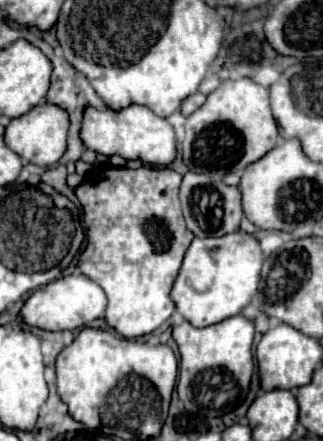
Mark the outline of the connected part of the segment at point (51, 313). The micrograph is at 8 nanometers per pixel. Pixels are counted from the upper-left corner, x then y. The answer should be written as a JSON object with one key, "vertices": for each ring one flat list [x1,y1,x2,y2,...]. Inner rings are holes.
{"vertices":[[69,275,69,277,51,281,49,285,37,289,25,301,21,309,21,317,27,325,33,325,45,331,65,331,65,329,73,331,77,327,91,323,97,317,103,317,105,307,107,307,107,297,97,283,93,283,85,275]]}

